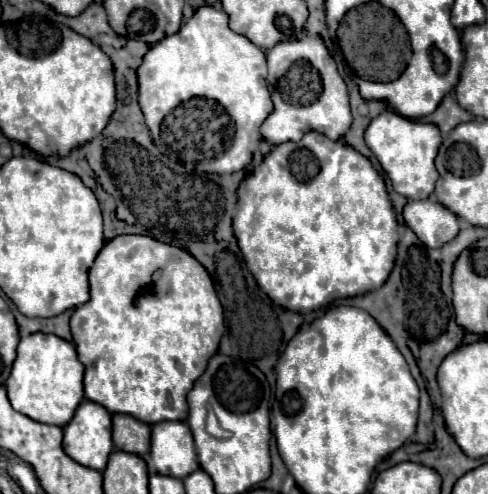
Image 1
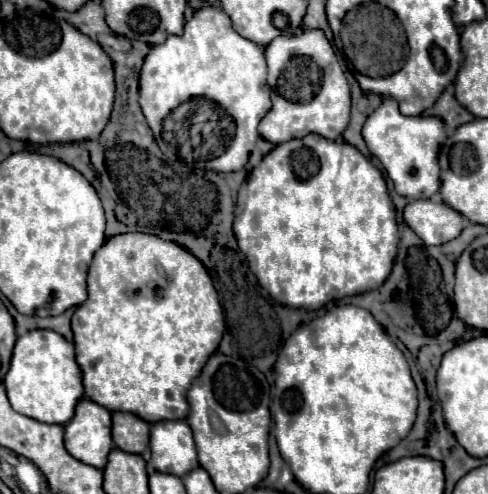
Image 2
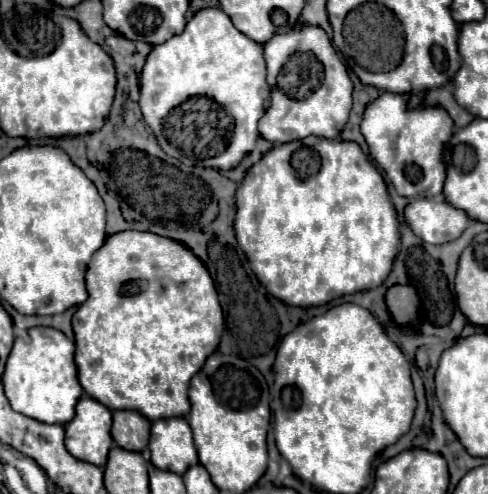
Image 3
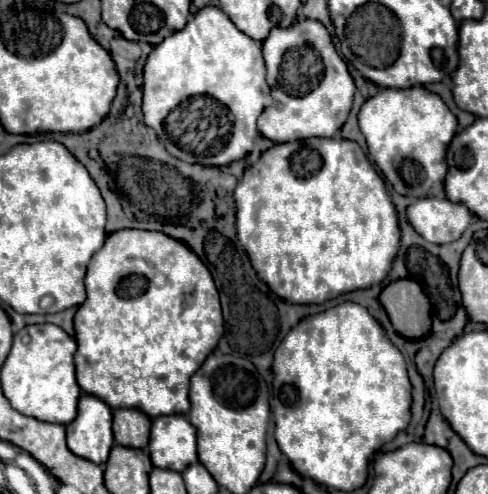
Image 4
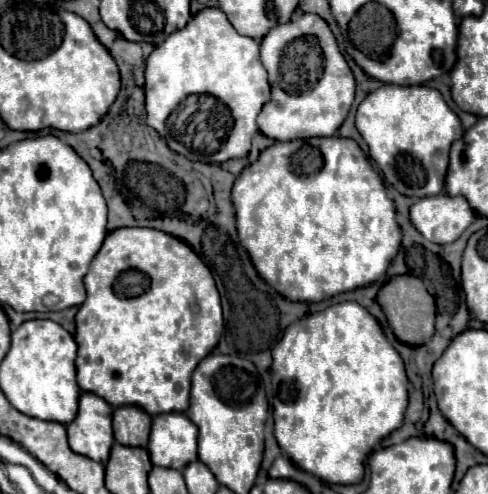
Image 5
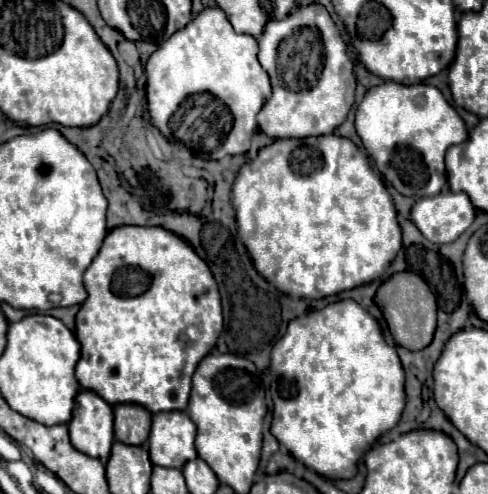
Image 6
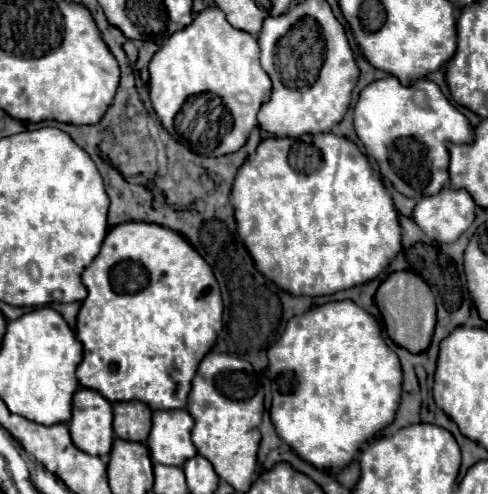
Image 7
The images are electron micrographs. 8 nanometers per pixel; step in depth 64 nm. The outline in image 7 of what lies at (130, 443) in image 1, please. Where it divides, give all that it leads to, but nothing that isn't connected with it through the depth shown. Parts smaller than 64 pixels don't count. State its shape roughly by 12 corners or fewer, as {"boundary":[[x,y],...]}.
{"boundary":[[140,402],[114,404],[114,432],[144,444],[152,410]]}

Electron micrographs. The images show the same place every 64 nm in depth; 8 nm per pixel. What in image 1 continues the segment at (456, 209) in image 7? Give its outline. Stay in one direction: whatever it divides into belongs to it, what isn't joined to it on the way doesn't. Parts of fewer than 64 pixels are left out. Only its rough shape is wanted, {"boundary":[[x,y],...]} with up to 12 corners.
{"boundary":[[412,200],[404,222],[428,248],[450,242],[460,220],[434,200]]}

